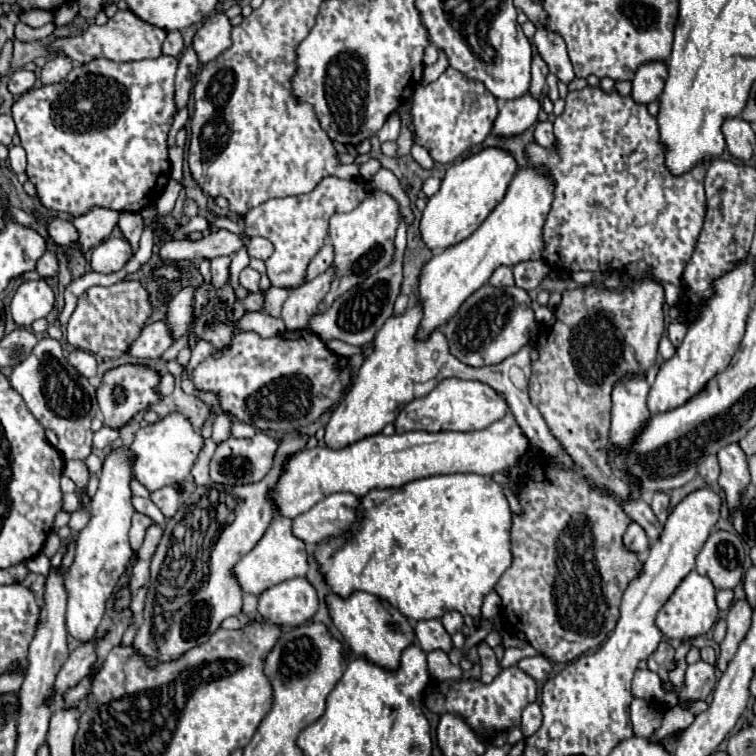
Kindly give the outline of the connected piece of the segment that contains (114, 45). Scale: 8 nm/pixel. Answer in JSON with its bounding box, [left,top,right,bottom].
[51,10,167,62]

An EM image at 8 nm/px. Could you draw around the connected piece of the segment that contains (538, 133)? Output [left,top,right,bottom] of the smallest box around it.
[535,120,555,146]

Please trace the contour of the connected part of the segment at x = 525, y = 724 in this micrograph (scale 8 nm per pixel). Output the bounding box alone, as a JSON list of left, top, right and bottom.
[521,702,541,738]

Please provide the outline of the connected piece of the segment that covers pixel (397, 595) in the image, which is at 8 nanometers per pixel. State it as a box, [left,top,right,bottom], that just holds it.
[313,474,511,620]

